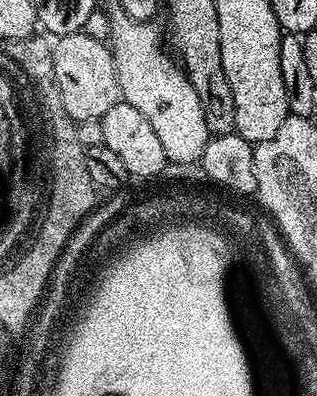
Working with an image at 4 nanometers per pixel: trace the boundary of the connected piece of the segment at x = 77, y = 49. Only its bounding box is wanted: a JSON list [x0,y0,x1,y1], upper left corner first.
[53,33,120,120]

